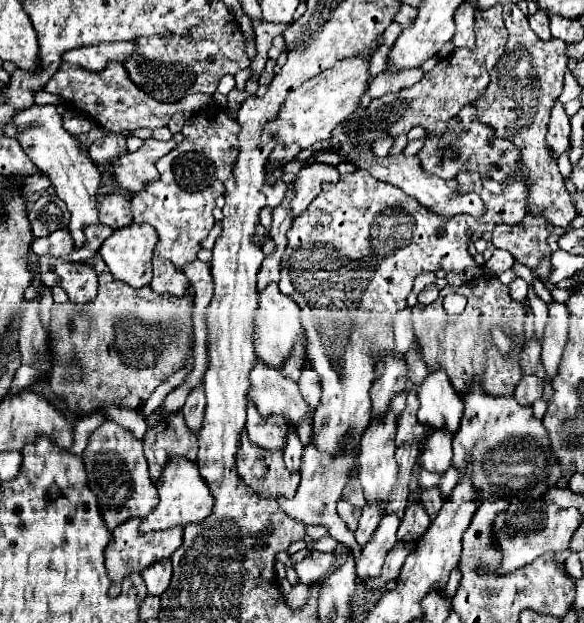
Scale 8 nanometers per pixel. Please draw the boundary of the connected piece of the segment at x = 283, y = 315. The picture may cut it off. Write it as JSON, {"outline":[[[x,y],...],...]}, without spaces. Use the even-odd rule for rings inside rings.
{"outline":[[[271,282],[265,290],[259,290],[259,300],[257,302],[259,302],[259,308],[257,308],[255,332],[253,332],[255,356],[271,368],[281,368],[285,364],[285,360],[289,358],[297,340],[307,344],[305,342],[305,332],[301,328],[301,310],[289,296],[283,296],[279,292],[275,282]]]}

